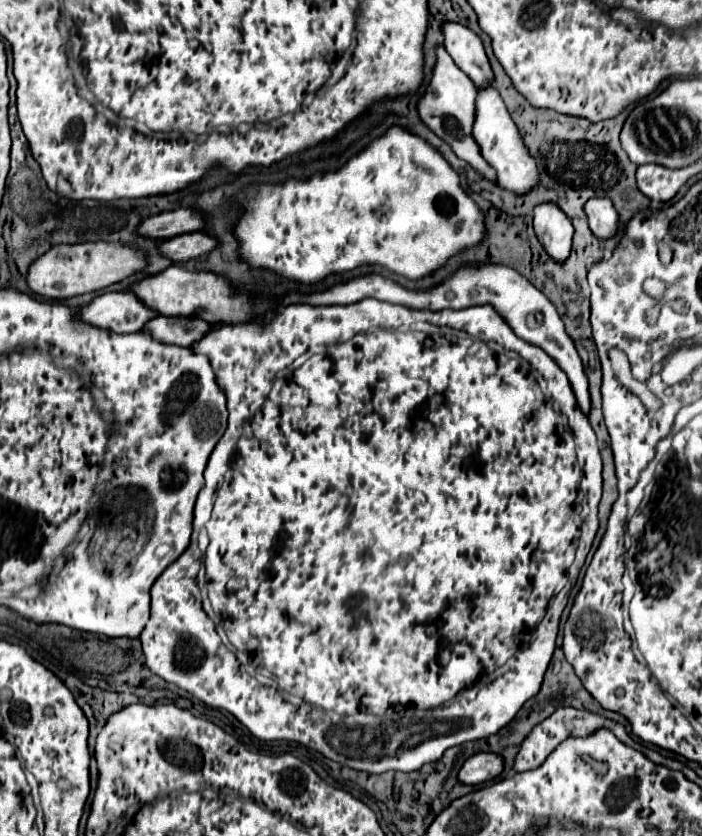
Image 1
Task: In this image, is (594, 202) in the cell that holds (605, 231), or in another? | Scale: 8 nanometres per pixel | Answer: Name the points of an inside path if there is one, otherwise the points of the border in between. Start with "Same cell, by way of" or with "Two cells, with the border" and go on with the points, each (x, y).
Same cell, by way of (602, 221)

